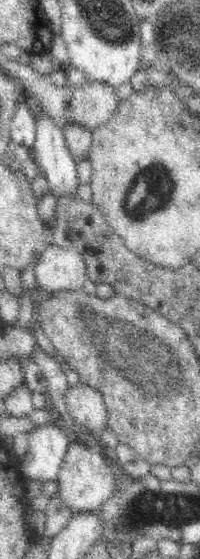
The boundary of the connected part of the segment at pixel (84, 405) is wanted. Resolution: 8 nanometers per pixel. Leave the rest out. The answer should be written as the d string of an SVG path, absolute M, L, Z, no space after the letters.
M80 382L70 386L64 392L64 406L77 426L90 430L99 436L107 425L106 406L102 395L91 386Z

